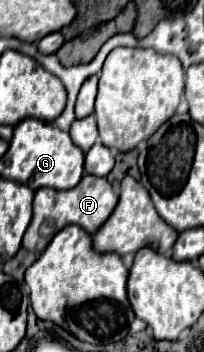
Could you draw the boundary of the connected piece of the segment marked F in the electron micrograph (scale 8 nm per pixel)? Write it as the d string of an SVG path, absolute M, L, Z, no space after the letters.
M85 174L81 182L67 192L59 192L53 188L39 188L33 200L33 220L23 236L23 248L41 254L47 248L47 244L53 240L53 236L69 224L77 224L89 234L93 234L109 218L115 206L117 206L117 194L113 192L107 178L101 176Z

